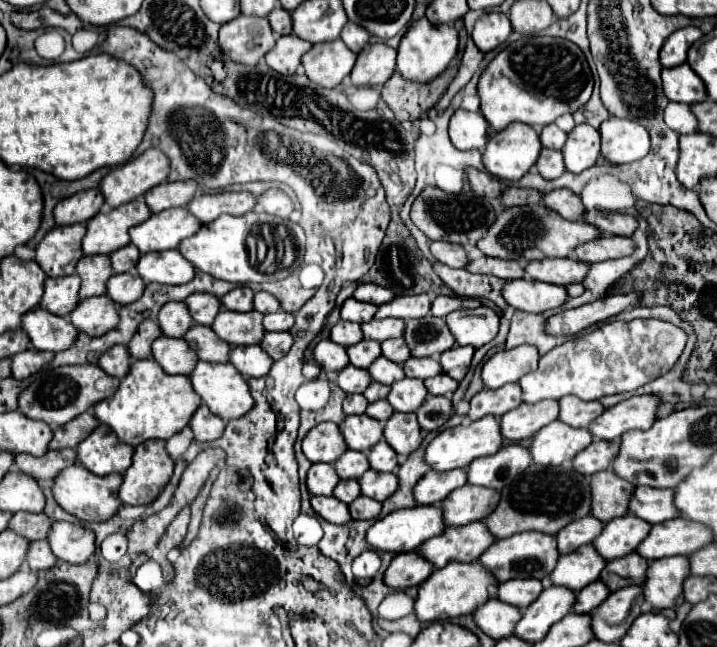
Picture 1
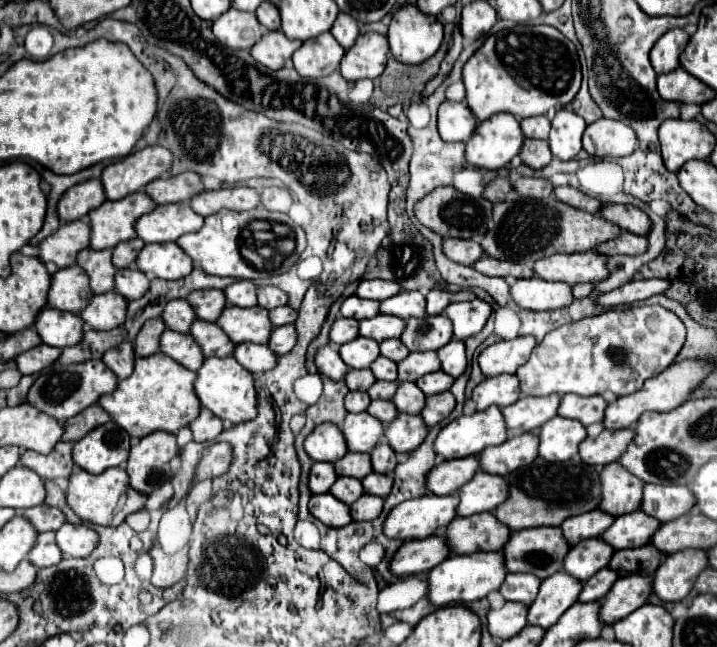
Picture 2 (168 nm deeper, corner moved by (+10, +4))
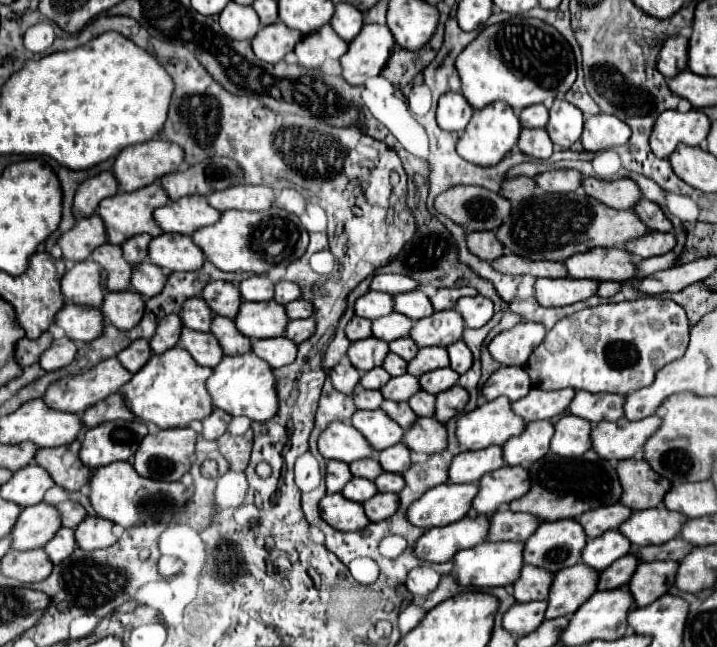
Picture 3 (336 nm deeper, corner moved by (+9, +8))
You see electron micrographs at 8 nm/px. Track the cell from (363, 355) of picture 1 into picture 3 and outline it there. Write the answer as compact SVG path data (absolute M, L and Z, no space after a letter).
M367 337L367 339L353 341L347 351L347 357L363 373L373 367L379 367L387 353L389 353L389 347L385 341L377 337Z

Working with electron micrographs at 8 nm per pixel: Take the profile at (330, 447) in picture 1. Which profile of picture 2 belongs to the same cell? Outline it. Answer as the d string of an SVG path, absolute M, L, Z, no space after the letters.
M324 423L314 429L312 435L304 441L304 449L314 461L338 461L348 453L348 445L344 445L344 435L340 433L338 425Z

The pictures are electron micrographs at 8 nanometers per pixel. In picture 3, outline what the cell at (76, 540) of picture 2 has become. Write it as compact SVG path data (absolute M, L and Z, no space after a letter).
M87 517L85 521L81 521L73 533L75 533L75 541L77 547L93 551L93 549L101 549L101 547L109 547L113 545L117 539L111 533L113 523L99 519L99 517Z

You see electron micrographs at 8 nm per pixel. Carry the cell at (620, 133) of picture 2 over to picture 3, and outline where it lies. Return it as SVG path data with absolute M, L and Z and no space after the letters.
M599 113L597 117L591 117L585 121L581 143L585 151L597 153L603 149L625 145L629 137L631 137L631 129L627 123L623 123L615 115Z

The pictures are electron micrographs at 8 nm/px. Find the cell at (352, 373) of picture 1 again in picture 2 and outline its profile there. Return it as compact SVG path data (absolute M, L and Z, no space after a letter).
M350 369L346 375L346 385L350 391L368 391L372 383L376 383L376 377L370 369Z

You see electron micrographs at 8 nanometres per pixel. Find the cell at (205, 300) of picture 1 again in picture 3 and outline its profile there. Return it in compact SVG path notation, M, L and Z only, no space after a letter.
M213 281L213 283L209 283L203 289L201 297L213 309L215 315L229 317L229 319L233 319L237 315L237 309L241 305L239 289L233 283L227 283L227 281Z

